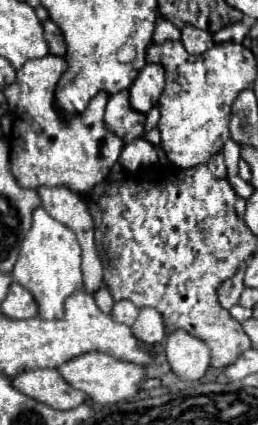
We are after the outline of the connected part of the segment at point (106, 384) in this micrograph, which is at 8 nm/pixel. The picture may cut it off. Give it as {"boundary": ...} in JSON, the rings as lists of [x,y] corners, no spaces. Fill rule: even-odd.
{"boundary":[[[87,352],[87,354],[75,356],[63,366],[59,366],[57,372],[63,376],[63,380],[69,386],[85,392],[93,402],[99,402],[99,404],[135,400],[139,392],[139,384],[143,384],[145,380],[145,370],[141,370],[141,366],[133,366],[131,362],[113,360],[109,354],[103,354],[103,352]]]}

